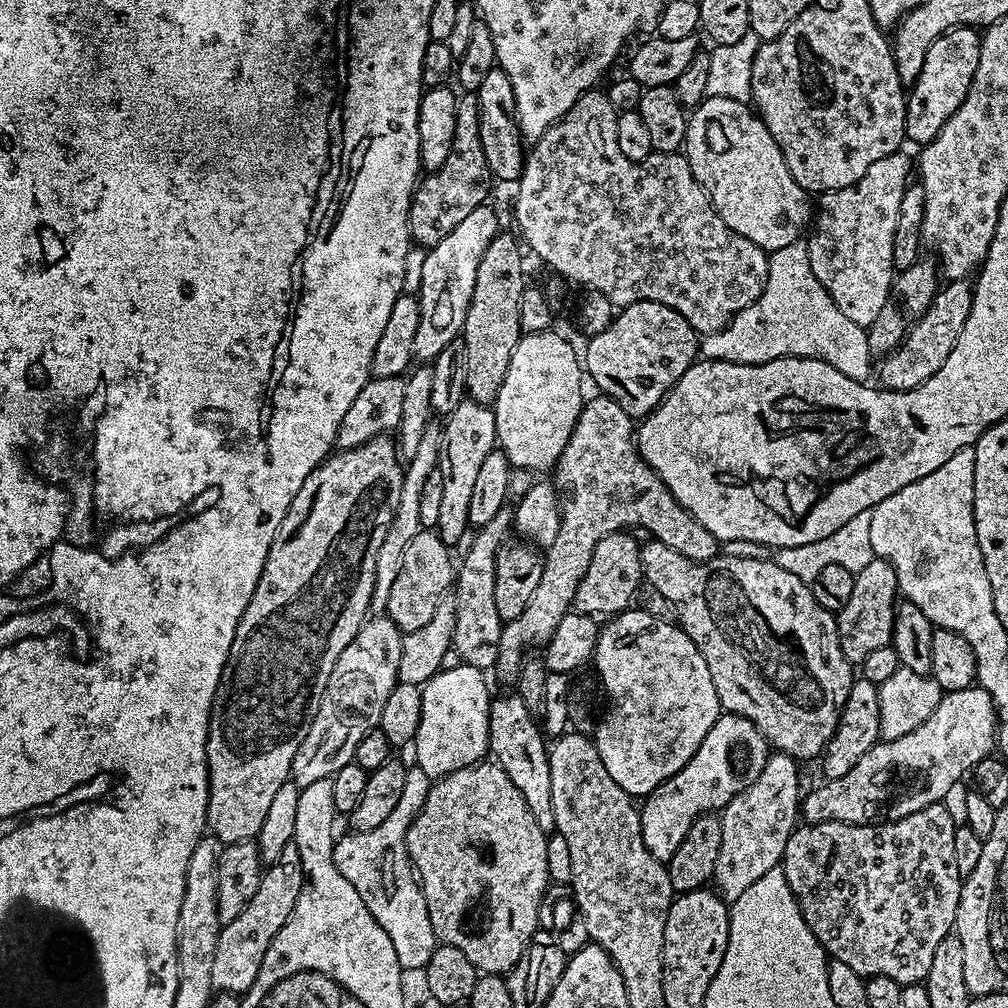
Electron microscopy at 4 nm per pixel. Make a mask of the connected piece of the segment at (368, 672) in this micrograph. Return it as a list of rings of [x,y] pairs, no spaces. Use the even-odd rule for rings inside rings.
[[[376,614],[365,619],[350,646],[342,650],[338,662],[334,662],[334,670],[330,670],[314,722],[310,722],[310,730],[306,738],[302,738],[302,746],[298,746],[298,754],[294,754],[290,780],[297,788],[310,786],[310,782],[331,780],[342,766],[353,763],[358,742],[379,725],[382,706],[386,706],[390,690],[394,690],[400,679],[398,662],[403,641],[400,627],[386,614]]]

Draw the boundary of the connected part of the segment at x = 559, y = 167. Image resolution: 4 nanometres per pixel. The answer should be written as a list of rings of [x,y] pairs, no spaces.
[[[593,90],[582,94],[582,98],[578,98],[578,102],[574,102],[574,106],[570,106],[567,114],[554,126],[550,126],[550,130],[546,130],[546,134],[542,134],[540,140],[535,141],[533,148],[536,149],[533,152],[531,149],[527,153],[524,169],[515,185],[515,188],[517,187],[516,224],[520,227],[519,239],[526,245],[529,253],[532,251],[542,263],[549,264],[557,277],[568,282],[573,280],[574,283],[581,284],[581,289],[592,289],[602,293],[614,306],[633,304],[639,300],[658,302],[670,306],[678,314],[682,314],[682,318],[686,318],[686,322],[690,322],[690,326],[697,334],[722,330],[742,310],[746,310],[746,306],[753,304],[762,294],[768,281],[769,253],[765,252],[763,248],[759,248],[754,242],[750,242],[750,238],[742,238],[742,234],[728,231],[726,222],[722,222],[722,218],[716,213],[716,207],[710,202],[706,190],[693,178],[692,172],[687,166],[674,169],[672,181],[667,184],[662,177],[647,172],[643,163],[626,158],[626,154],[622,154],[622,150],[618,150],[617,115],[616,107],[608,101],[607,95],[603,91]]]

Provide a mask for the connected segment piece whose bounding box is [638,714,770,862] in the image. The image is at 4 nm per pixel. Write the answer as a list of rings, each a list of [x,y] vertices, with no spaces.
[[[722,714],[710,726],[710,734],[702,738],[702,746],[666,782],[659,784],[650,795],[643,797],[639,805],[642,842],[654,858],[667,861],[678,850],[682,838],[686,838],[686,830],[690,830],[690,822],[705,814],[719,813],[732,799],[758,774],[762,774],[762,766],[766,766],[770,755],[768,739],[760,733],[758,726],[741,716]]]

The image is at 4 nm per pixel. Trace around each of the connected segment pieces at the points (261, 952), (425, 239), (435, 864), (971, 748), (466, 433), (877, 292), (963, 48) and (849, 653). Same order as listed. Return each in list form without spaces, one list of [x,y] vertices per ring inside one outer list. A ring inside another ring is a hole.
[[[294,842],[282,849],[278,862],[263,869],[258,890],[254,890],[254,898],[246,902],[246,910],[221,927],[212,971],[212,986],[217,993],[247,992],[254,978],[258,978],[258,966],[262,966],[262,958],[266,958],[266,950],[270,942],[274,942],[274,934],[286,926],[286,918],[290,918],[290,910],[294,910],[294,902],[298,902],[303,885],[302,858],[298,858],[298,846]]]
[[[464,92],[457,99],[458,122],[454,122],[454,146],[450,146],[450,154],[439,170],[427,173],[417,183],[412,194],[412,205],[408,211],[408,235],[421,249],[433,248],[462,218],[485,203],[488,196],[488,183],[494,177],[486,166],[486,154],[482,150],[482,134],[480,133],[480,110],[478,98],[474,92]]]
[[[494,762],[471,764],[462,770],[439,777],[429,787],[426,802],[414,818],[406,834],[408,857],[424,889],[430,926],[443,943],[457,947],[484,974],[507,974],[522,958],[532,937],[536,935],[538,906],[549,886],[546,870],[548,836],[534,822],[530,806],[518,794],[514,782],[506,778]]]
[[[973,686],[966,690],[944,692],[938,706],[918,730],[910,730],[910,734],[902,734],[902,738],[893,740],[881,739],[873,748],[866,750],[858,762],[854,762],[851,770],[846,770],[842,778],[825,779],[812,793],[805,795],[802,800],[802,816],[807,823],[846,822],[847,824],[867,824],[873,819],[872,811],[884,800],[888,787],[899,776],[907,772],[921,772],[924,784],[928,788],[916,788],[908,800],[907,807],[911,810],[922,810],[928,804],[935,804],[945,799],[944,795],[963,778],[971,773],[982,758],[993,755],[996,746],[996,707],[985,688]]]
[[[464,398],[443,422],[445,424],[442,424],[438,465],[438,471],[442,474],[442,502],[434,531],[439,534],[444,544],[455,546],[460,539],[463,541],[469,535],[470,498],[474,495],[478,469],[482,466],[486,454],[490,454],[498,443],[495,414],[489,405]]]
[[[901,150],[886,158],[878,158],[878,162],[874,162],[874,166],[870,166],[870,170],[866,170],[866,174],[862,174],[862,178],[858,178],[858,182],[850,186],[833,192],[819,193],[814,223],[807,237],[810,270],[814,270],[814,278],[818,278],[818,282],[822,282],[830,298],[834,298],[834,306],[838,306],[838,310],[846,314],[850,322],[865,330],[881,313],[882,306],[885,306],[892,290],[894,232],[898,230],[898,210],[902,210],[902,196],[906,194],[914,176],[914,160],[913,157],[911,160],[906,152]]]
[[[975,27],[951,28],[939,36],[930,50],[926,50],[922,74],[918,74],[906,96],[908,109],[904,119],[904,134],[916,146],[929,144],[956,113],[958,106],[962,106],[970,90],[970,82],[974,82],[974,70],[978,70],[981,39],[981,33]]]
[[[875,558],[861,572],[855,573],[854,590],[850,593],[850,602],[842,606],[836,616],[836,625],[840,635],[842,654],[846,654],[849,664],[863,665],[866,654],[873,650],[882,650],[882,646],[892,643],[892,629],[896,627],[896,609],[898,607],[898,578],[887,562]]]

